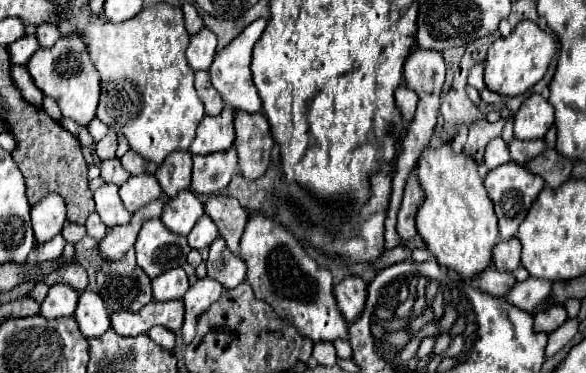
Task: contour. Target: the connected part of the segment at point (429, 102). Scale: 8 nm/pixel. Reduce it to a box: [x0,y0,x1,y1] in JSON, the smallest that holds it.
[385,48,445,248]

